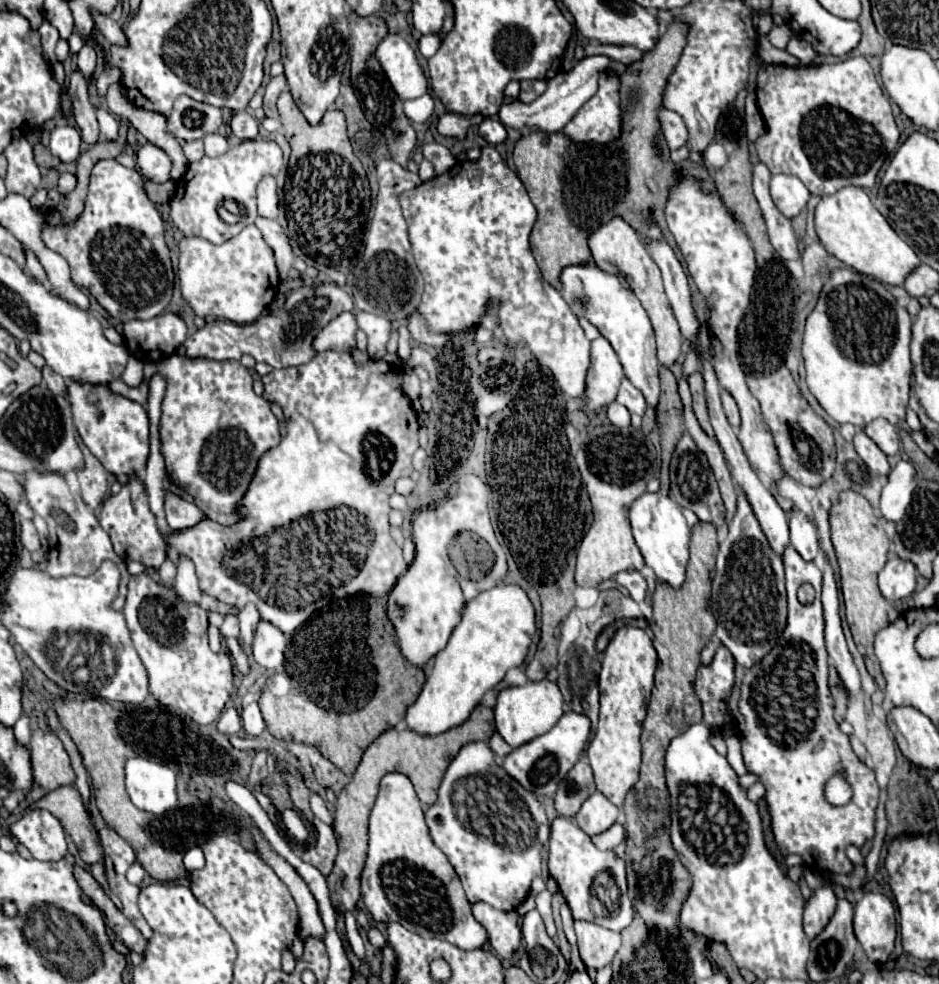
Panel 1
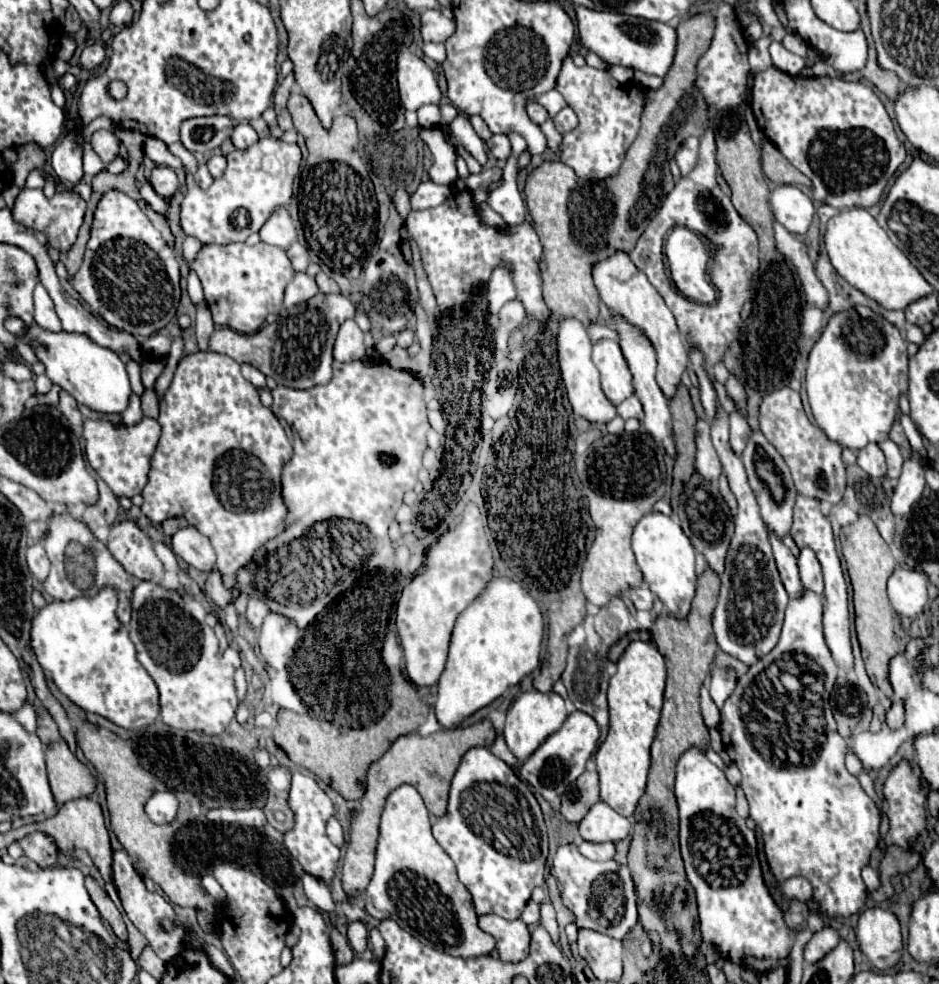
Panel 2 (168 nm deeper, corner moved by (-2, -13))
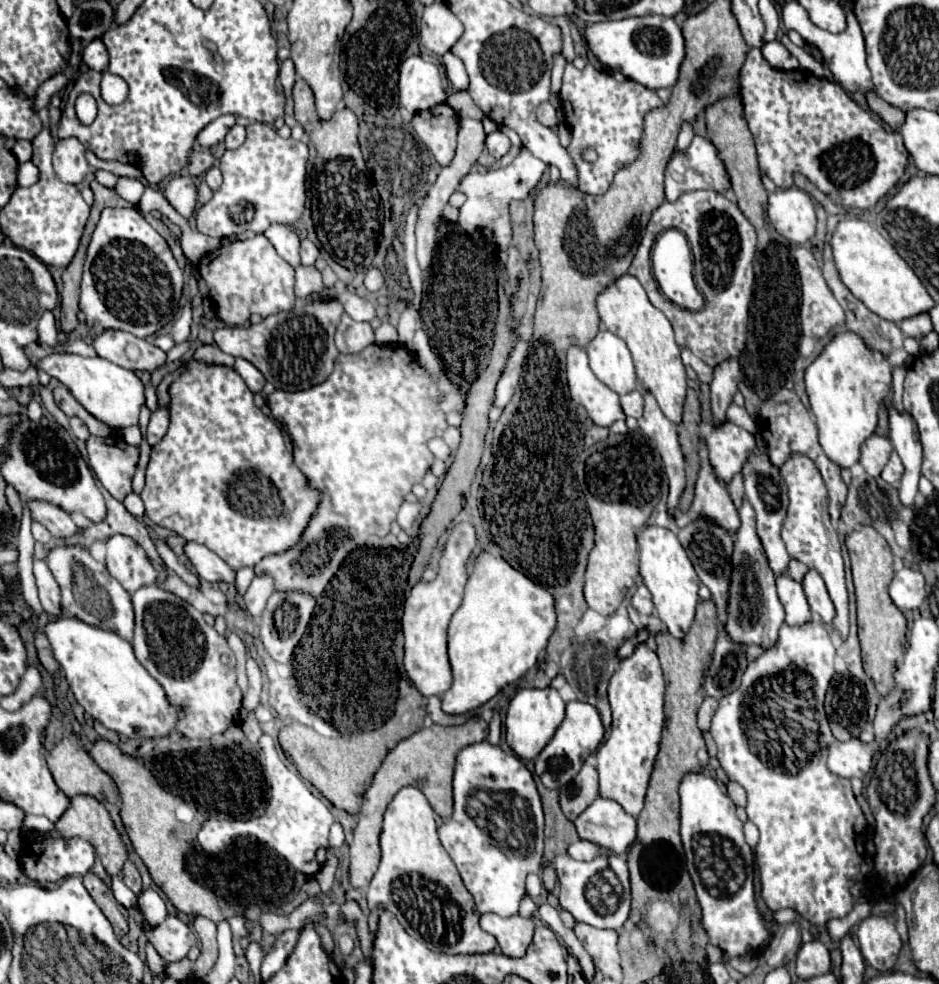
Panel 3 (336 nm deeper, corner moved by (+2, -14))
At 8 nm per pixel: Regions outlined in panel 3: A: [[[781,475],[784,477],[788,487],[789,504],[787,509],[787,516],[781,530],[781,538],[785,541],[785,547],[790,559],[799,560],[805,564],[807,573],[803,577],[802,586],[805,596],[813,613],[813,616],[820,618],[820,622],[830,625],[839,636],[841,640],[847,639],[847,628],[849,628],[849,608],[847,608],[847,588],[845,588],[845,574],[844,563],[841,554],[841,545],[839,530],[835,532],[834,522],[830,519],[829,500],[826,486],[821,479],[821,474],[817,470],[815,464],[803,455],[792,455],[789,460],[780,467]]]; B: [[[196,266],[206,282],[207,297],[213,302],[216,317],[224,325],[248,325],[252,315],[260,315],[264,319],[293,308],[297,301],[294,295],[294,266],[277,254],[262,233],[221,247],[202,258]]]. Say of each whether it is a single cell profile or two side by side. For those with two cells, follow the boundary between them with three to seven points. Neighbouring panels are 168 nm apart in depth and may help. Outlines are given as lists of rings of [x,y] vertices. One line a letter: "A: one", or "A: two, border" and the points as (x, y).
A: two, border (810, 569), (813, 568), (824, 581), (826, 592), (833, 604), (835, 612), (830, 625)
B: one

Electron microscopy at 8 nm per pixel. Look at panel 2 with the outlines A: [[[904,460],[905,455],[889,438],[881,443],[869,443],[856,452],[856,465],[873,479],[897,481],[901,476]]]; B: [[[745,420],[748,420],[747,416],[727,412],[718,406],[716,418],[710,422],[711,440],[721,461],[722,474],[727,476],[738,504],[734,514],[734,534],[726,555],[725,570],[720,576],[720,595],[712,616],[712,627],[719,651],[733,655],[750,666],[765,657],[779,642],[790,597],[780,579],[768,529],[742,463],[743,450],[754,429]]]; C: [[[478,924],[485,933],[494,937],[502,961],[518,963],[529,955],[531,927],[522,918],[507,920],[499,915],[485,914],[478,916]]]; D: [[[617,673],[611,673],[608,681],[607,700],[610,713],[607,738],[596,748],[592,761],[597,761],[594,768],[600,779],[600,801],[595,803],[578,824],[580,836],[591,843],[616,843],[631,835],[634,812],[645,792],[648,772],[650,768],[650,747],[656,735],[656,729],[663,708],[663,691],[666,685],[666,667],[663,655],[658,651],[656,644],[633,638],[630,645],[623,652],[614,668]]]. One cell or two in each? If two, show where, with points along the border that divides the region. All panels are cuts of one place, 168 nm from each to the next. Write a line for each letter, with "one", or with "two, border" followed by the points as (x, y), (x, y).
A: two, border (878, 443), (878, 447), (885, 457), (886, 478)
B: two, border (730, 413), (728, 415), (728, 445), (737, 455), (741, 456)
C: one
D: two, border (600, 800), (616, 810), (632, 819)

